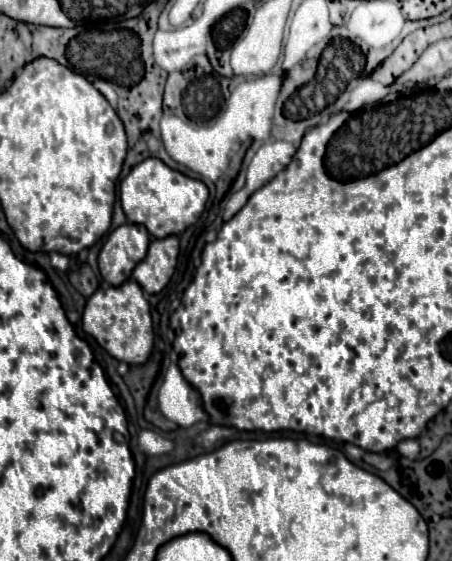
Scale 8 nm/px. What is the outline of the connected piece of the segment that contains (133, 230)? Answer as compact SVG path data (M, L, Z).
M123 223L113 229L101 251L99 251L99 271L111 285L121 285L131 277L133 267L145 257L149 247L149 233L143 225Z

